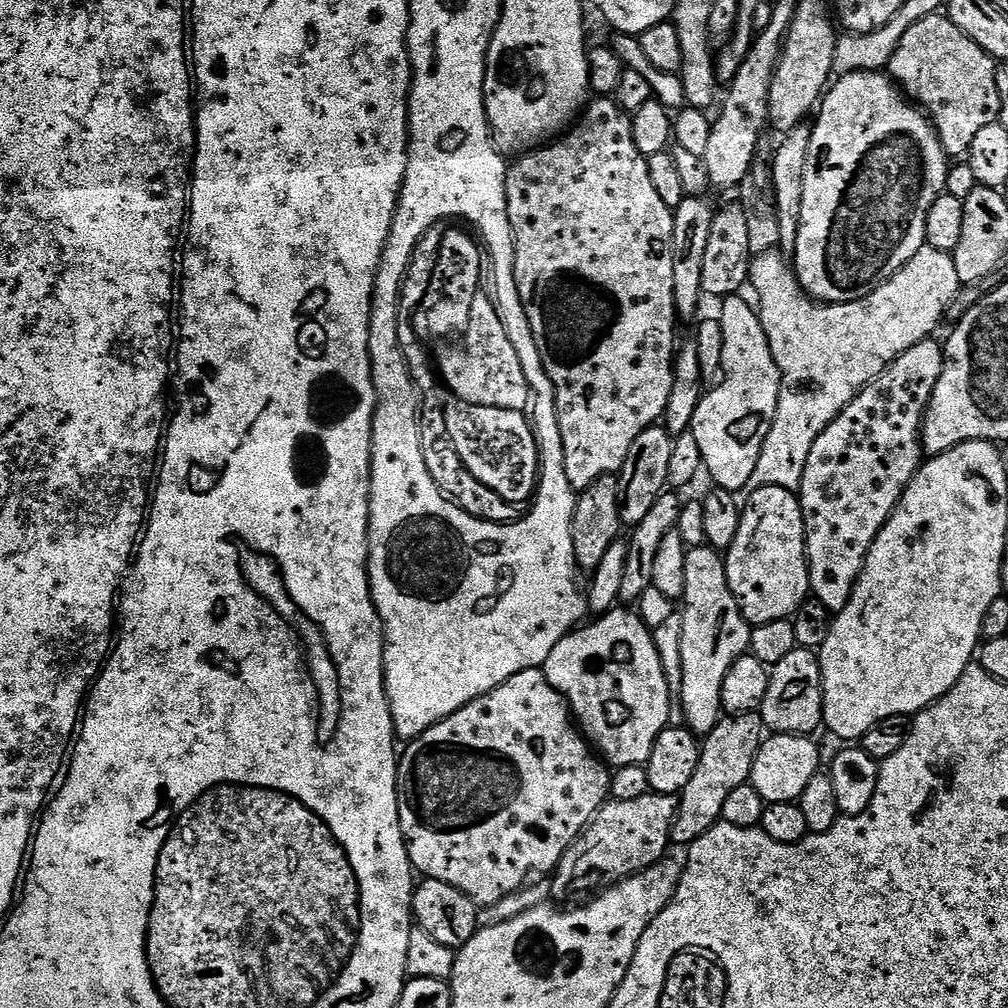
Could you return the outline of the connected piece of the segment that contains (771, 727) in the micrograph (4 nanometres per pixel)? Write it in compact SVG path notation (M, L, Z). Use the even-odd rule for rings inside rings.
M798 648L778 662L768 677L766 698L759 710L769 733L781 736L807 736L824 723L824 687L820 677L820 662L815 651Z

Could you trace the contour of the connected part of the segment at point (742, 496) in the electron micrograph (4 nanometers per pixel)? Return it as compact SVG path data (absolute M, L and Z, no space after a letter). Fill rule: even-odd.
M927 246L918 250L918 254L914 254L906 266L902 266L902 270L895 272L869 296L849 304L821 304L805 294L796 280L795 271L791 267L784 268L786 257L779 250L764 252L761 256L760 253L753 255L751 261L748 284L756 291L754 304L760 314L762 330L766 330L766 342L770 342L770 354L774 354L774 362L780 371L780 393L770 434L766 434L766 442L762 442L762 454L758 454L758 466L754 466L750 482L734 493L741 510L759 488L778 486L799 493L806 458L810 458L810 450L822 430L826 430L826 426L830 426L830 422L842 414L844 407L867 384L877 380L899 356L906 354L906 350L929 339L935 333L932 331L939 326L944 312L946 316L962 291L958 270L954 270L952 253Z

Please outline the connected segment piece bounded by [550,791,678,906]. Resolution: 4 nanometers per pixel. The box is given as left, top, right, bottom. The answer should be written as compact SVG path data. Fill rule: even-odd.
M654 791L630 801L609 799L566 854L562 854L560 864L550 876L551 899L560 906L583 906L595 900L605 888L665 859L677 807L676 796L663 796Z

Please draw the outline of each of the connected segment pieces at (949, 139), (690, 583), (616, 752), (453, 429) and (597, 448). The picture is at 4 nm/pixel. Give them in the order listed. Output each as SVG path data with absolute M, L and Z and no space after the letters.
M937 14L922 18L922 22L914 22L914 26L906 30L902 42L898 42L898 50L894 50L894 58L890 58L886 72L905 97L919 105L932 121L949 157L964 158L970 150L970 142L974 142L974 137L982 131L982 126L990 126L999 121L997 67L997 61L993 60L990 54L986 54L982 46L966 38L966 34L962 34L962 30L958 30L958 26L954 26L954 22L950 22L947 15Z
M702 547L690 548L686 554L686 590L682 597L682 638L681 638L681 652L682 652L682 688L681 688L681 702L682 710L685 711L684 723L696 733L697 737L703 738L708 736L714 730L714 726L722 718L722 682L726 679L726 670L730 670L730 666L739 656L745 655L749 651L748 643L752 637L752 628L748 623L748 619L742 614L742 610L738 606L738 602L734 598L734 594L730 590L730 582L726 578L726 566L724 565L724 556L715 548Z
M613 610L595 617L589 628L580 626L569 632L562 642L558 642L558 646L554 646L554 650L550 650L550 658L546 658L542 669L550 686L554 686L554 690L561 692L567 700L581 733L591 741L595 751L617 769L647 765L658 734L669 727L671 704L666 674L663 673L662 661L655 648L653 629L648 628L635 611L620 611Z
M453 399L444 404L443 413L442 428L452 439L449 440L451 447L478 482L484 483L501 501L512 506L533 499L538 487L538 453L532 425L524 412Z
M596 98L583 109L582 118L577 119L571 125L570 130L565 131L559 138L539 147L535 152L525 152L523 156L513 159L508 164L508 176L506 182L506 210L510 218L510 226L514 234L516 243L516 257L514 258L514 274L518 282L518 294L522 298L522 306L526 306L526 318L530 318L530 330L534 330L534 343L538 346L538 354L542 354L542 366L546 366L546 374L550 382L554 382L556 391L556 409L558 410L558 430L562 430L562 458L566 462L566 478L570 481L570 486L577 494L585 492L598 478L610 476L619 472L626 461L626 456L630 451L630 446L643 431L651 428L663 417L666 410L666 402L670 402L670 386L674 386L674 370L672 369L674 357L678 351L676 344L676 324L678 317L676 315L676 303L674 302L674 250L672 249L672 239L674 238L674 218L673 209L662 202L662 198L654 191L654 186L650 183L650 166L648 157L644 156L638 146L634 146L634 130L632 129L632 118L629 113L621 110L616 105L615 99Z

